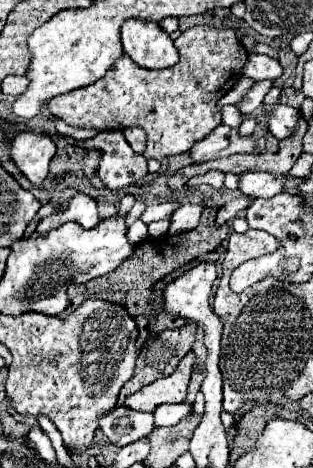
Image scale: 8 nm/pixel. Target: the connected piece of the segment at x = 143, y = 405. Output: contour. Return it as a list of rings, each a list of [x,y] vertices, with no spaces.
[[[190,352],[188,356],[182,358],[182,362],[178,364],[178,368],[172,376],[156,380],[152,384],[144,386],[142,390],[138,390],[136,394],[130,394],[124,402],[124,406],[132,408],[132,410],[140,410],[140,412],[154,412],[156,406],[160,406],[160,404],[184,402],[192,366],[194,366],[194,352]]]

